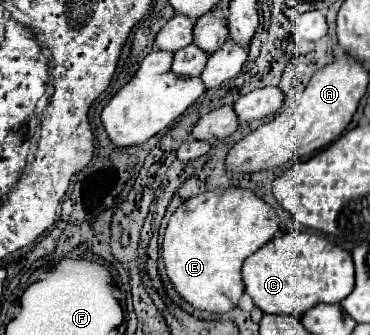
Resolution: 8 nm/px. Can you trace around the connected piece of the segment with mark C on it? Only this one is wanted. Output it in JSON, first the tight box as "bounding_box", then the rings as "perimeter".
{"bounding_box":[242,232,354,316],"perimeter":[[[288,232],[248,256],[242,266],[242,278],[246,294],[264,314],[302,316],[320,302],[342,302],[354,290],[354,264],[350,252],[326,236]]]}

